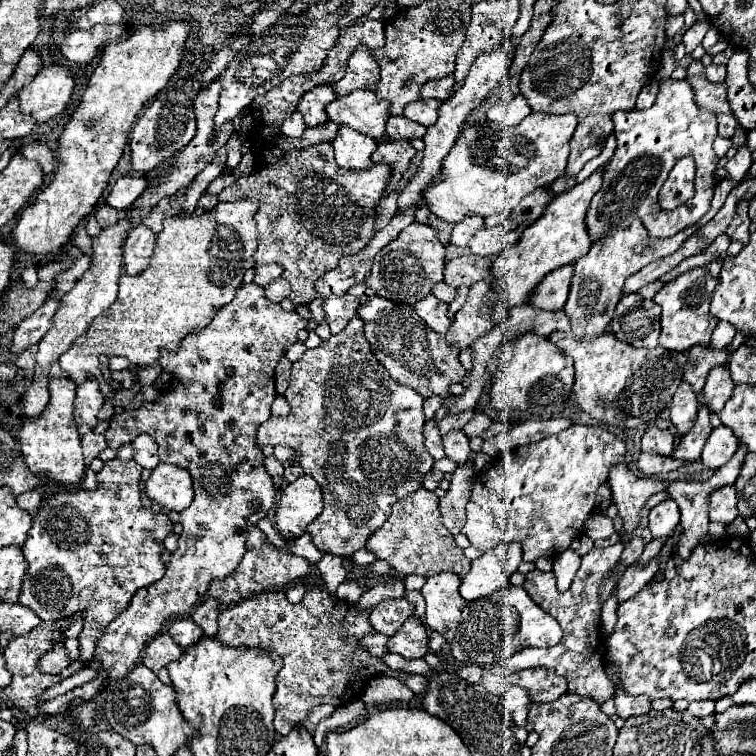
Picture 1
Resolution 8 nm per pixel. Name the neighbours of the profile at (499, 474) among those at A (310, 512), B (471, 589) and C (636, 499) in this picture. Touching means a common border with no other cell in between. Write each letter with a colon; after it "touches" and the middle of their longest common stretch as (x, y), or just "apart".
A: apart
B: touches (508, 542)
C: touches (611, 467)

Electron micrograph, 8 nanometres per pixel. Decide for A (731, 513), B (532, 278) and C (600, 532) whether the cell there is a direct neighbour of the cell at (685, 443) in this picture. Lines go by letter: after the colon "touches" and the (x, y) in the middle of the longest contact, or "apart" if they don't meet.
A: apart
B: apart
C: apart

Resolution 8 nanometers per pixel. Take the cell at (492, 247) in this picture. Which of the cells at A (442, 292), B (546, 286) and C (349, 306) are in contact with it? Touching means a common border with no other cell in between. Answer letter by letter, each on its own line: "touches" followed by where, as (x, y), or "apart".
A: apart
B: apart
C: apart

